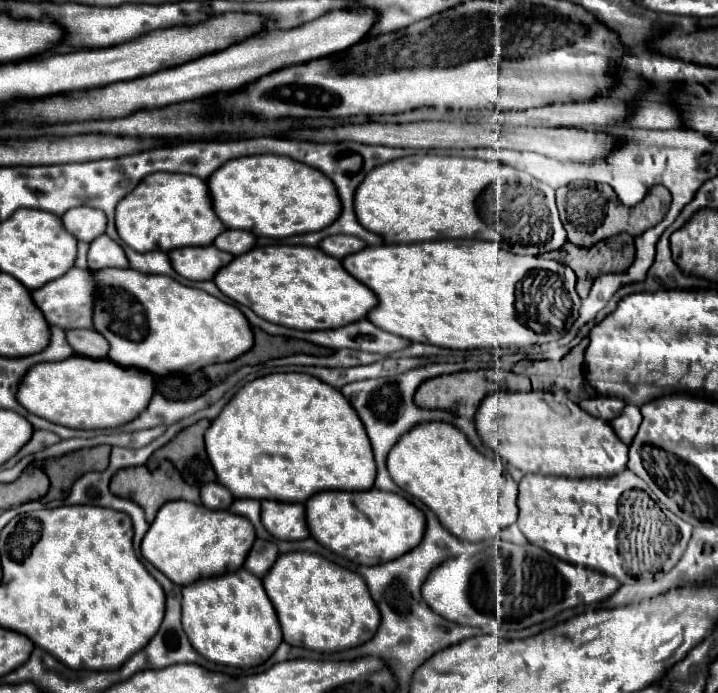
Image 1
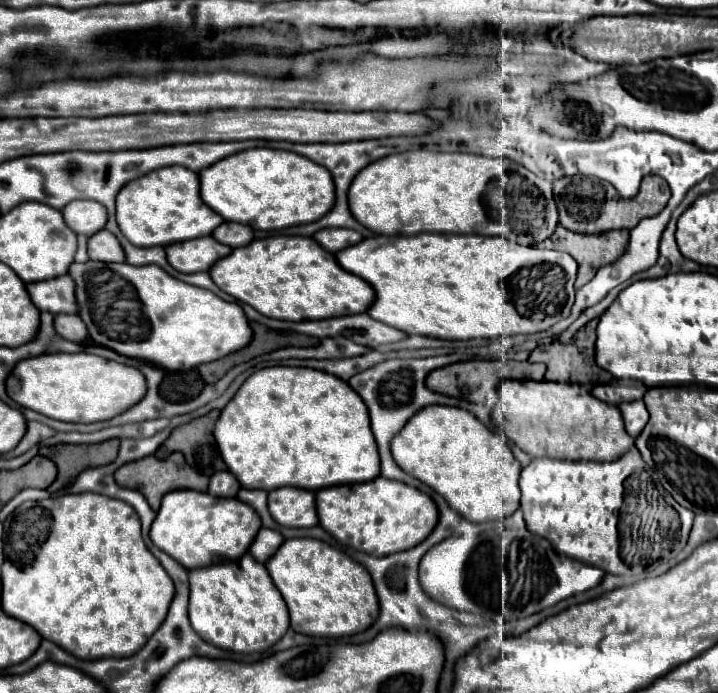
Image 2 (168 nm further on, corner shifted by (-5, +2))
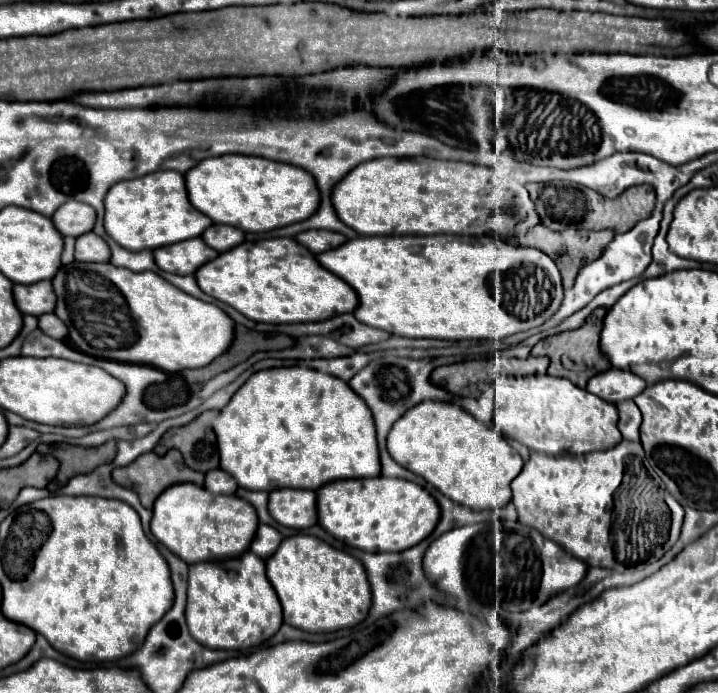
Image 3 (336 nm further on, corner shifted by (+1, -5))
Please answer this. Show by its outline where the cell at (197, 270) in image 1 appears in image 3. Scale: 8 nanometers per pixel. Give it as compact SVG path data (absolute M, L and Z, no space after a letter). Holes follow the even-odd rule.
M202 238L184 240L178 244L170 244L166 248L154 250L154 258L160 270L172 274L194 274L202 264L214 260L218 252L206 246Z

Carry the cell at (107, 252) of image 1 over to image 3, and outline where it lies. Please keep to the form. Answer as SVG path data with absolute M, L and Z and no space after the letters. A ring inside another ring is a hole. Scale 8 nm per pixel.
M86 232L84 236L76 238L74 258L78 262L108 262L110 248L100 236L96 236L94 232Z

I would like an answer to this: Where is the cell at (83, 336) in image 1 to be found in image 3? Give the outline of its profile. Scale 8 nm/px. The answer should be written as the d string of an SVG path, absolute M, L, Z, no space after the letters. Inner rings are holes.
M56 314L38 316L38 328L56 340L66 340L66 326L62 324L62 320L58 320Z

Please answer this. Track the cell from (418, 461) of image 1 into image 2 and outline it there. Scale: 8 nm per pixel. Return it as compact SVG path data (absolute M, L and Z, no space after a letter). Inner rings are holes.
M444 405L424 407L392 439L390 449L400 469L432 487L472 523L510 517L520 507L520 463L512 455L509 440L488 431L468 411Z

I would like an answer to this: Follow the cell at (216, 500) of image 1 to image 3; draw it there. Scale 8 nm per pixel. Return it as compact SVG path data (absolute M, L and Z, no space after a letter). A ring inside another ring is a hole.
M216 468L214 472L206 472L206 490L214 492L214 494L234 494L238 484L234 480L234 476L230 476L226 470Z

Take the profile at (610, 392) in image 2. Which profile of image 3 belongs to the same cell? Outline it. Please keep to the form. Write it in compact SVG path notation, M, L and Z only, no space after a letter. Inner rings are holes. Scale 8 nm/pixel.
M608 368L606 372L600 372L586 386L588 392L612 404L620 400L636 398L644 388L646 388L646 382L640 380L640 376L634 376L634 372L622 372L620 368ZM616 374L622 374L622 376L616 376Z

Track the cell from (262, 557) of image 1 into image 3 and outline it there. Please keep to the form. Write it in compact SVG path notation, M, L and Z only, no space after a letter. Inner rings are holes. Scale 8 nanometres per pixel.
M262 524L262 526L258 528L258 534L256 534L250 550L252 550L256 556L260 556L260 558L266 560L268 556L272 556L272 554L276 552L276 548L278 548L280 542L282 542L282 534L280 534L276 528L272 528L272 526L268 526L268 524Z

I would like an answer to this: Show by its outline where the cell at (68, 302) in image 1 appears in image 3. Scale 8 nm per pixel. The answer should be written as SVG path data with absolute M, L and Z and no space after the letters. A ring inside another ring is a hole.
M42 280L38 284L14 284L14 302L22 314L40 316L46 312L54 312L56 296L50 280Z

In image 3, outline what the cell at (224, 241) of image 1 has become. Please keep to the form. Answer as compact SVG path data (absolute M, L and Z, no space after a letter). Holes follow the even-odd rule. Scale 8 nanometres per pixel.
M212 224L204 234L202 240L214 248L216 252L226 252L238 244L244 242L244 232L234 228L234 226L226 226L226 224Z

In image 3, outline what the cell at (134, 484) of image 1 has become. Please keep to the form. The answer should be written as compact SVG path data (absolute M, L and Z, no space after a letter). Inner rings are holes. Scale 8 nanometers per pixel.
M170 450L164 456L158 456L154 452L142 454L132 464L122 466L122 468L114 468L112 478L120 486L134 488L134 492L140 496L140 502L142 502L144 508L152 508L152 504L158 498L158 494L162 490L166 490L168 486L172 486L172 484L178 484L178 482L194 482L194 484L200 484L200 486L204 484L204 474L202 472L194 472L192 468L186 468L184 460L182 460L182 454L178 450Z

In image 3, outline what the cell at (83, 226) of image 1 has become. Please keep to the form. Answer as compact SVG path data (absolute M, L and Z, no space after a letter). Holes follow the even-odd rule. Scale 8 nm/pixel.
M68 200L66 204L62 204L62 208L58 208L52 216L52 222L58 228L58 232L62 236L74 238L90 232L94 228L94 220L96 220L94 208L76 200Z

